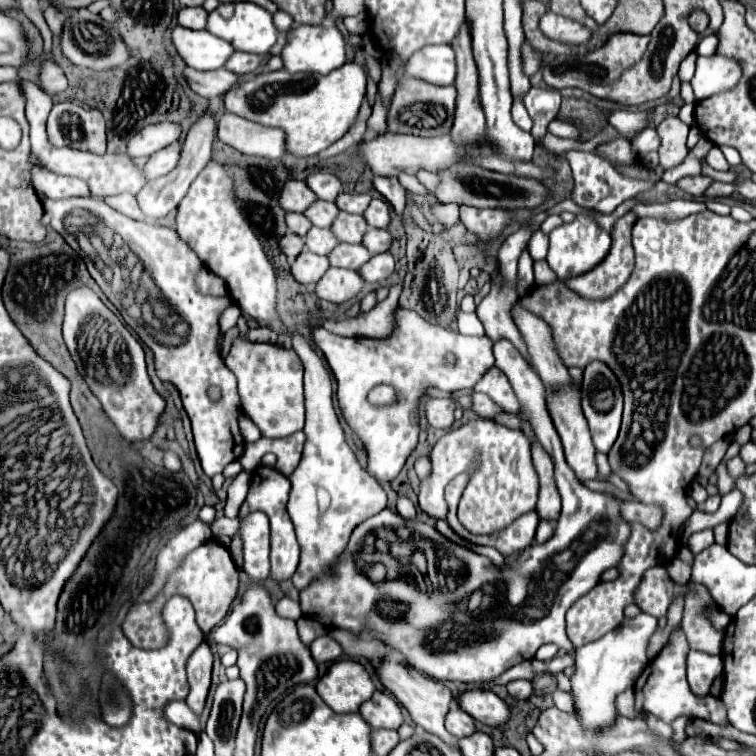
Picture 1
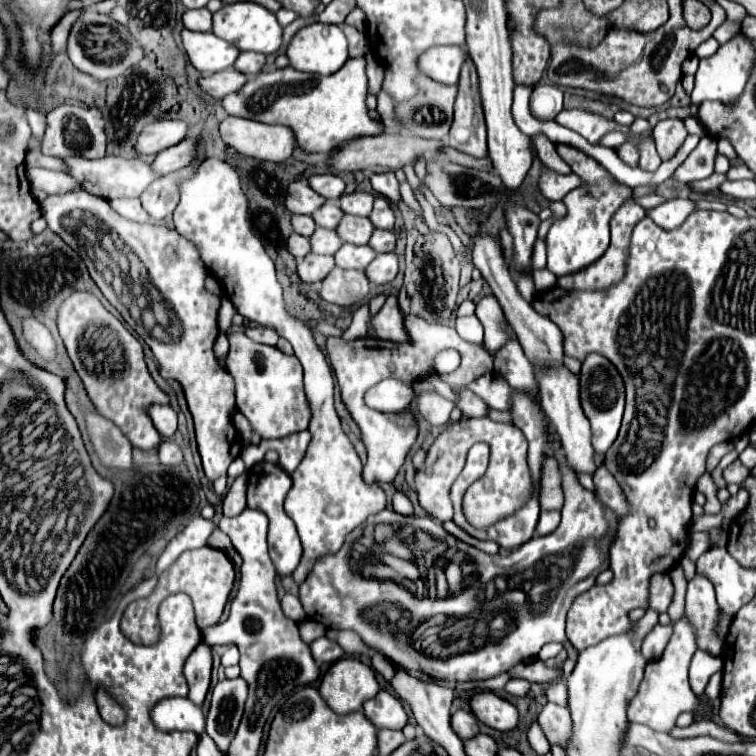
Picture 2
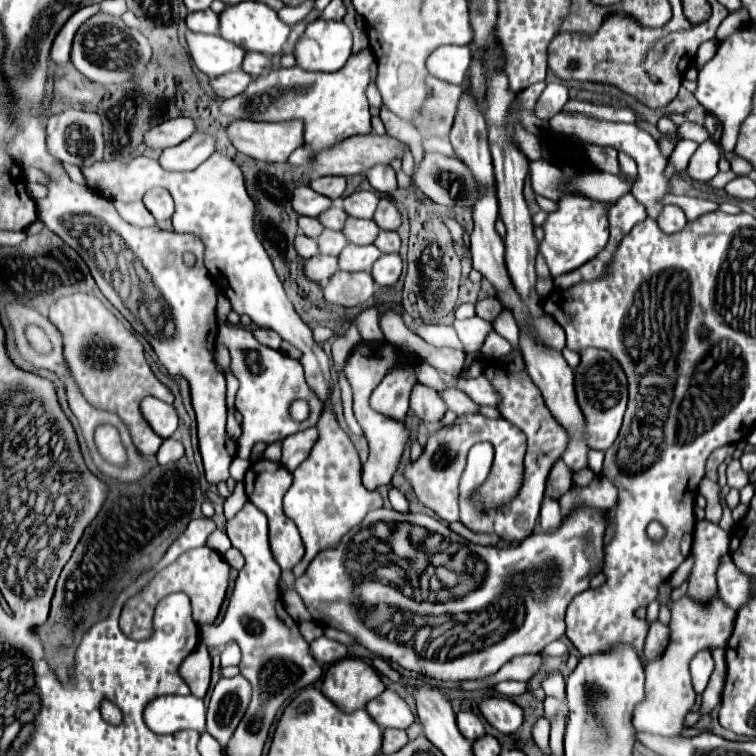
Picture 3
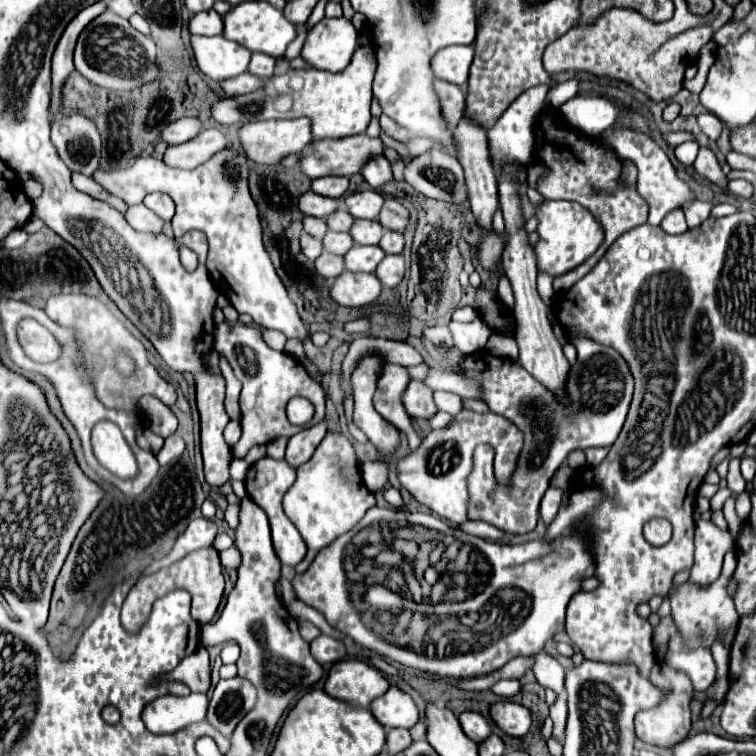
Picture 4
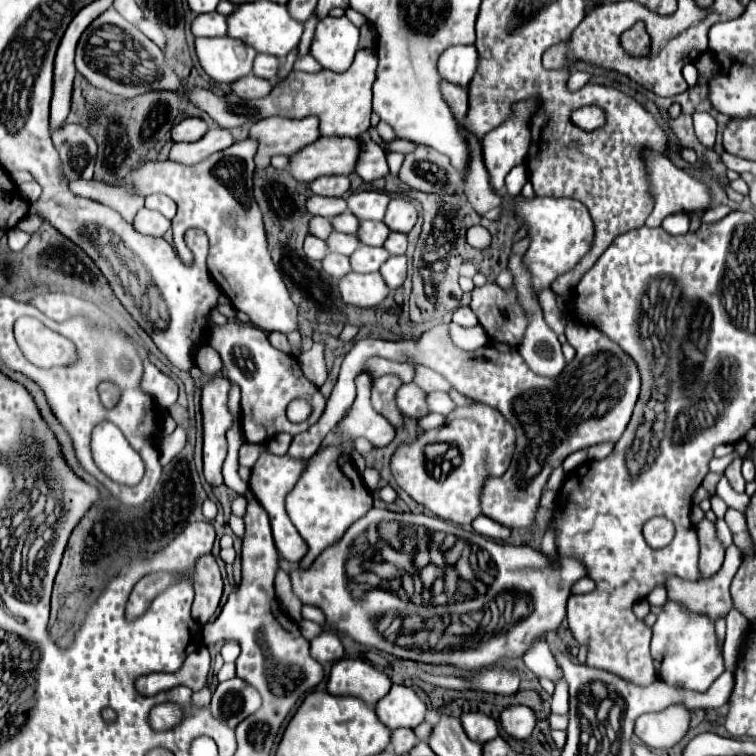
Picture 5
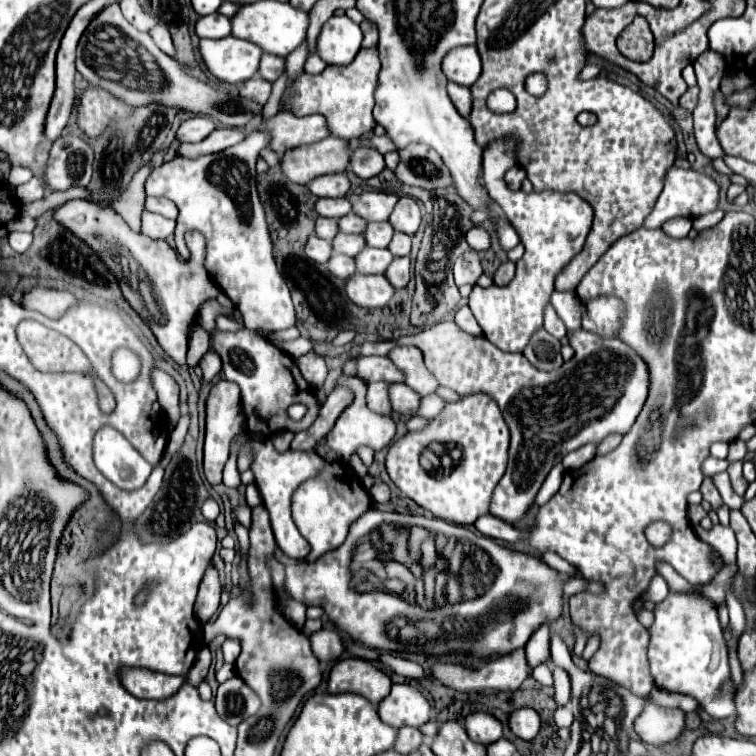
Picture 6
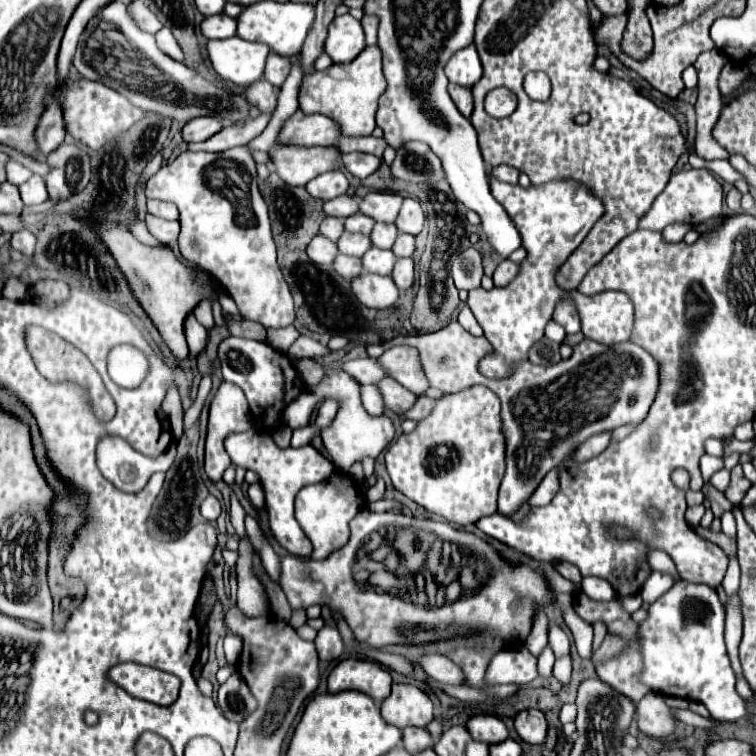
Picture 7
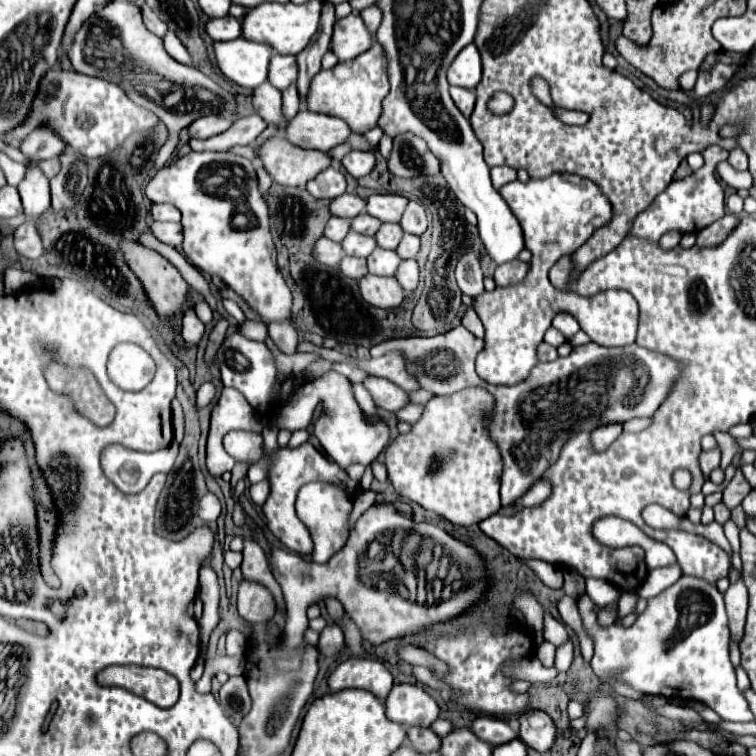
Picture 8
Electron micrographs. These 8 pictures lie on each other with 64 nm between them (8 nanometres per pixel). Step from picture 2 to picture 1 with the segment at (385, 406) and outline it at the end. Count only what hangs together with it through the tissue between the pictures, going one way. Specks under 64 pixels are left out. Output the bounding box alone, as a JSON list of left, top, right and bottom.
[368,386,394,404]

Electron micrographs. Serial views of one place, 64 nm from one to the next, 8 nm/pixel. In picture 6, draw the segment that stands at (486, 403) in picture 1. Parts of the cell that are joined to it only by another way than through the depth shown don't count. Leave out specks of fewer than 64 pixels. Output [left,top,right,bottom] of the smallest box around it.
[418,394,446,418]

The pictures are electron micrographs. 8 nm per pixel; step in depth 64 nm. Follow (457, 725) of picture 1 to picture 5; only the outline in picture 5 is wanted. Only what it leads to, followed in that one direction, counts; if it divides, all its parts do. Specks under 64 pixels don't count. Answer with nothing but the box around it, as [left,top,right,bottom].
[460,712,498,744]

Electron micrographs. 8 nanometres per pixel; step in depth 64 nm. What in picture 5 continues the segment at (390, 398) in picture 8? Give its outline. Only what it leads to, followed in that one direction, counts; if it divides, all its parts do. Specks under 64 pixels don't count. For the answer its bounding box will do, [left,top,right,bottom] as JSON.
[396,382,428,418]

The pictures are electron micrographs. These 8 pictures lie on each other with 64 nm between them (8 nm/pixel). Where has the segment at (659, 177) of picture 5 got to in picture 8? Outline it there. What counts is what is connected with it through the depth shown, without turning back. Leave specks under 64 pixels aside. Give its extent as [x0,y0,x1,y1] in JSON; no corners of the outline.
[630,145,728,240]

